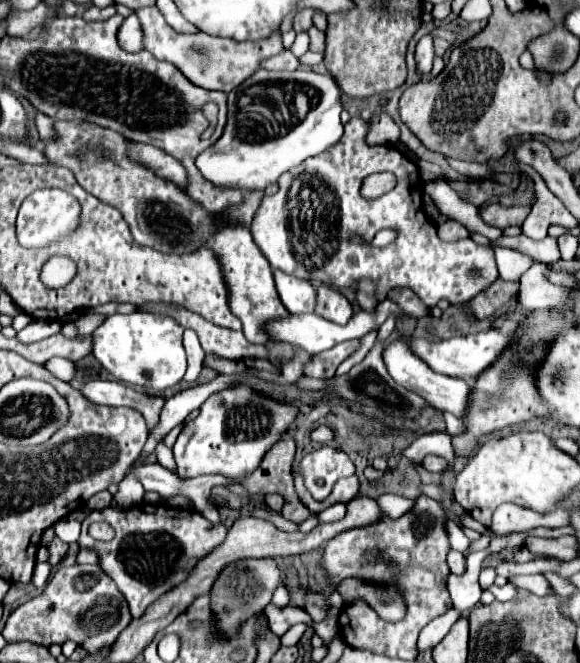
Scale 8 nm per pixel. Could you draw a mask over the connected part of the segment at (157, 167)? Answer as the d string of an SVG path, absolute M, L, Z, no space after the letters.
M129 141L127 157L135 159L135 161L141 161L141 165L147 165L147 169L151 169L157 177L169 179L175 185L183 187L187 183L187 175L185 175L183 165L177 159L173 159L171 155L167 155L165 151L153 147L153 145L143 145L143 143Z

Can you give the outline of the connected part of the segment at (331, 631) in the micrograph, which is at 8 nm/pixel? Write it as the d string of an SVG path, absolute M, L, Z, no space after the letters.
M339 613L337 615L329 615L325 621L321 621L321 623L311 623L311 627L315 629L315 633L317 635L321 635L323 639L325 639L325 645L329 645L329 641L331 641L331 637L335 635L335 631L339 629Z

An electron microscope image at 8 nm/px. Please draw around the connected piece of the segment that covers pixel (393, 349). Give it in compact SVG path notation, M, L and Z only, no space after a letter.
M401 341L389 343L389 347L383 351L383 363L385 363L387 373L393 377L395 383L399 383L405 389L425 397L433 407L437 407L441 411L449 411L449 413L453 413L459 419L465 415L471 387L463 379L455 379L455 377L447 377L447 375L435 373L427 363L423 363L419 357L415 357L411 353L411 349L407 349L407 345L401 343Z

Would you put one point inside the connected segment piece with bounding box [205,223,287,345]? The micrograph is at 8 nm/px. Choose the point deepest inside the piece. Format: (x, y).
(248, 276)

